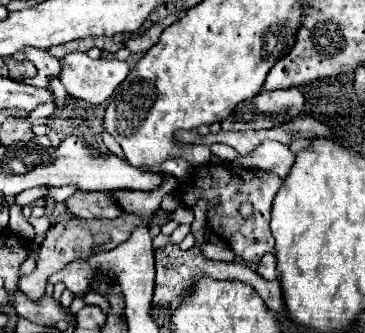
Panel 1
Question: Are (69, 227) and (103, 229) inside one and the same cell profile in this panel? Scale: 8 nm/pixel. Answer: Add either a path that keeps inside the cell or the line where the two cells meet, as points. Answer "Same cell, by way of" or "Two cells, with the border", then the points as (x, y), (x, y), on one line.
Same cell, by way of (86, 226)

